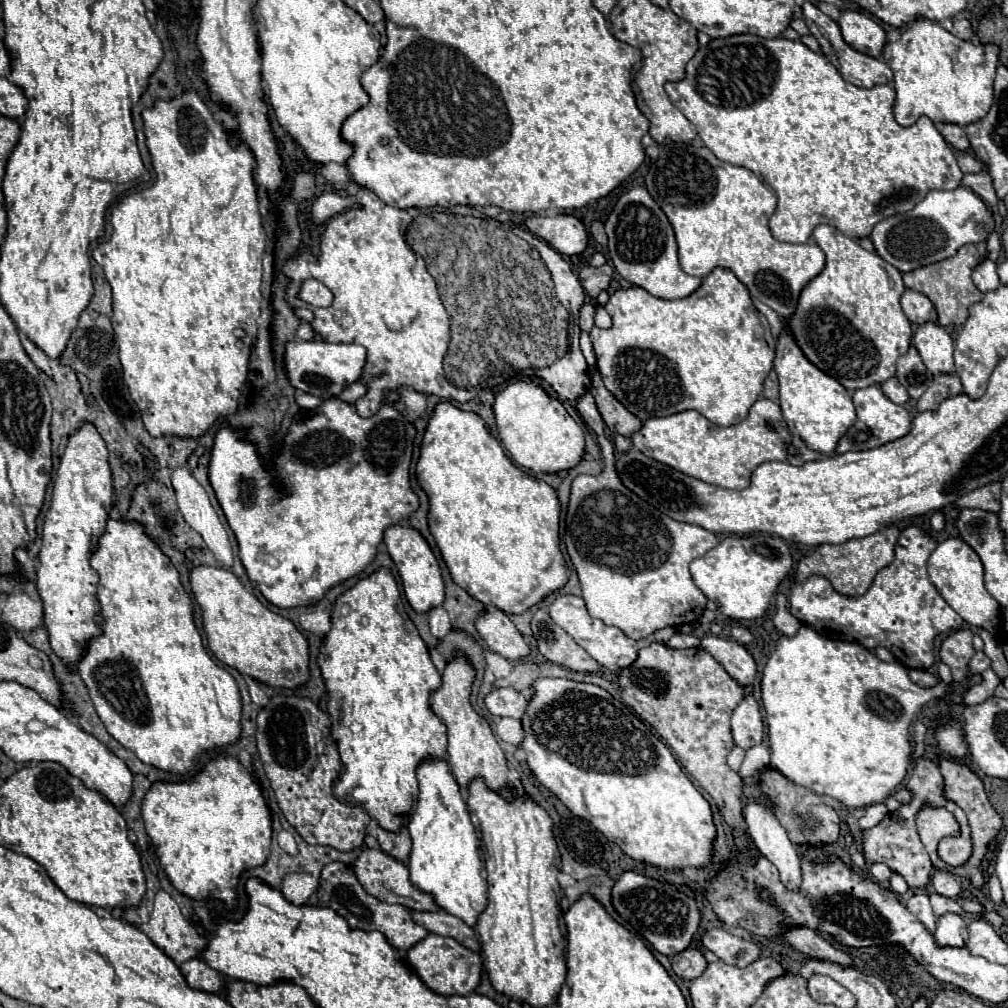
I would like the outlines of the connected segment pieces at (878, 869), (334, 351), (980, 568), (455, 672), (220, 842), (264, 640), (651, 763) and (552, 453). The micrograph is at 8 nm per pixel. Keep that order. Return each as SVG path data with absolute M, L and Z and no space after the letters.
M874 863L872 867L870 867L870 873L876 877L876 881L880 881L880 883L886 883L888 879L890 879L890 875L892 875L892 871L890 871L890 867L886 867L884 863Z
M322 339L316 341L292 341L286 345L286 371L290 383L306 393L318 397L334 397L340 395L348 385L356 383L366 365L366 349L362 345L344 345L344 343L328 343Z
M958 535L942 541L928 559L928 573L944 601L970 625L980 625L998 635L1002 627L1002 609L998 601L984 587L984 565L978 553Z
M456 651L454 659L446 663L446 669L442 673L442 685L430 693L430 705L434 713L442 717L442 721L448 727L448 763L458 785L462 789L468 787L468 783L476 777L482 775L486 785L498 793L502 793L506 799L512 797L510 787L508 787L508 767L506 767L506 757L504 751L500 749L496 735L492 733L488 721L480 717L472 703L470 703L470 693L472 693L472 683L476 677L476 669L472 667L470 659L462 653Z
M218 755L214 759L210 759L202 771L192 777L190 781L178 781L178 783L168 783L168 781L156 781L146 797L144 797L144 803L142 803L142 817L144 817L144 825L146 825L146 833L148 837L152 839L154 847L156 847L156 853L158 853L158 859L160 859L160 865L162 869L166 871L170 883L184 895L192 897L192 899L206 899L206 897L214 897L214 899L222 899L226 903L226 907L234 907L234 901L236 901L236 891L234 891L234 885L238 883L238 875L244 871L244 869L254 869L258 865L262 865L268 855L270 855L270 841L272 841L272 819L270 819L270 811L268 811L268 805L262 797L262 791L258 787L258 783L252 779L252 775L248 773L248 769L236 759L236 757L230 757L230 755Z
M194 567L190 573L190 585L194 591L194 597L198 605L202 607L204 617L204 629L208 635L208 647L216 655L218 661L222 661L228 667L234 667L236 671L250 675L252 679L270 685L270 687L282 687L282 689L300 689L310 679L310 667L308 667L308 639L304 633L286 617L272 613L268 607L264 607L258 597L248 593L240 579L222 567Z
M538 679L534 681L534 697L522 717L522 725L526 731L526 737L522 741L522 749L528 755L528 767L536 775L536 779L550 789L574 815L590 821L608 841L616 843L628 857L660 867L660 869L684 869L684 867L710 867L712 857L714 857L714 839L716 839L716 825L712 819L712 809L710 803L702 797L702 793L692 785L692 781L684 775L680 769L678 761L670 753L670 749L652 733L650 725L644 723L630 707L626 707L622 701L614 699L606 689L598 685L588 685L588 683L576 683L570 679Z
M514 381L496 395L496 425L512 459L536 473L558 473L576 467L584 455L584 433L558 399L552 399L532 381Z

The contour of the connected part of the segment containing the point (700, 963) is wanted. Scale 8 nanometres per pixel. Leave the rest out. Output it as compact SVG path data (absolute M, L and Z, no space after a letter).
M692 947L674 955L672 959L672 969L682 979L696 979L706 971L706 967L708 967L708 961L704 959L704 955Z

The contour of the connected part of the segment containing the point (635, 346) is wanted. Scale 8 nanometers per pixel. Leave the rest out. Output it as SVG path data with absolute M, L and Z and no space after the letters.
M716 267L692 295L674 301L658 299L642 287L618 289L610 295L604 309L612 317L612 327L592 327L590 339L606 389L630 413L646 421L650 417L666 417L694 409L720 427L736 425L748 417L772 369L776 341L766 317L752 305L748 289L732 271Z

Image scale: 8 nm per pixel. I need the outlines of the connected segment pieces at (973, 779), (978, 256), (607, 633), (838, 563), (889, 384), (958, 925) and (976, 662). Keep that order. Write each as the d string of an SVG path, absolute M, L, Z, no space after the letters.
M942 757L938 761L940 765L940 771L944 775L944 781L946 781L946 787L944 787L944 795L954 801L956 805L960 805L964 809L964 813L968 815L968 823L970 823L970 829L972 829L972 841L974 841L974 851L972 851L972 857L966 865L962 867L950 867L946 865L944 861L932 861L932 865L940 871L948 871L952 875L958 875L958 877L964 877L970 881L970 885L974 889L982 889L984 887L984 871L982 871L982 859L986 855L986 849L988 849L988 843L1000 833L1002 829L1002 819L1000 815L994 811L994 807L990 805L988 797L986 797L986 791L984 791L984 783L980 781L980 777L964 763L960 761L954 761L954 759L948 759L948 757Z
M964 245L962 249L958 249L958 253L950 259L914 269L910 273L904 273L904 285L908 289L914 289L918 293L924 293L936 307L938 311L938 323L940 325L962 325L968 319L968 307L976 301L982 299L982 293L974 287L970 273L972 269L986 259L986 245Z
M560 595L552 605L550 605L550 617L556 625L560 625L580 647L584 647L588 651L588 655L592 659L596 659L602 667L610 669L610 671L620 671L624 667L630 667L636 657L638 657L638 651L654 641L658 643L668 643L668 639L676 633L674 627L666 627L666 629L660 629L656 633L652 633L650 637L646 639L640 639L640 641L634 641L630 637L626 637L618 627L610 627L610 625L604 625L600 619L594 619L588 615L586 611L586 603L582 597L576 597L576 595Z
M890 525L890 527L882 527L878 533L872 533L868 537L862 539L850 539L846 543L840 545L820 545L812 555L804 557L798 567L796 567L796 583L804 583L808 577L812 575L824 575L834 591L838 591L840 595L846 597L860 597L866 593L866 589L870 587L872 579L876 577L876 573L890 565L892 557L892 547L898 541L898 527Z
M896 377L884 381L884 383L880 385L880 389L882 389L882 393L884 393L892 403L904 405L904 403L910 399L908 393L906 393L906 389L902 389L902 385L898 385L898 379L896 379Z
M946 913L938 917L934 939L938 947L966 947L968 941L966 921L954 913Z
M978 651L972 659L970 659L970 673L982 673L984 669L988 669L990 667L990 659L982 653L982 651Z

